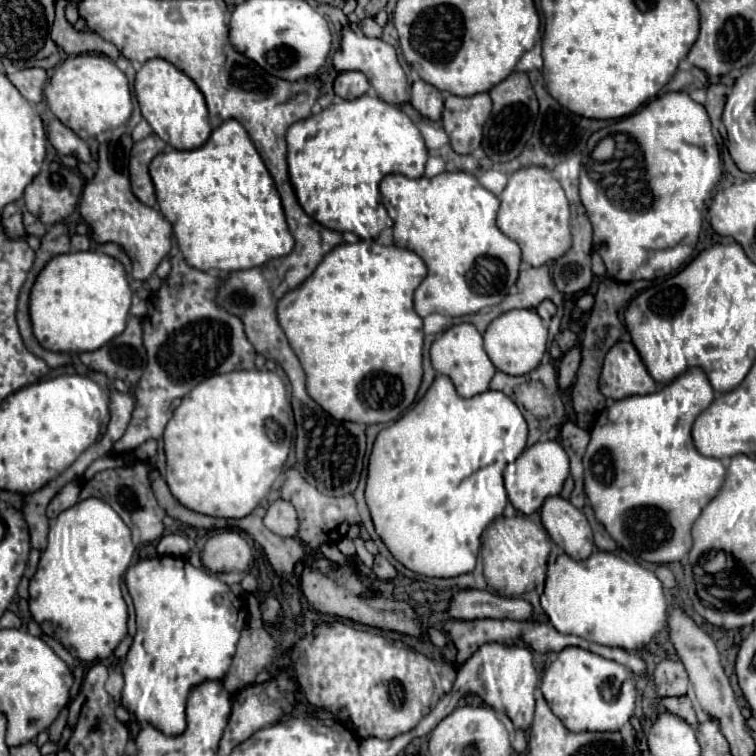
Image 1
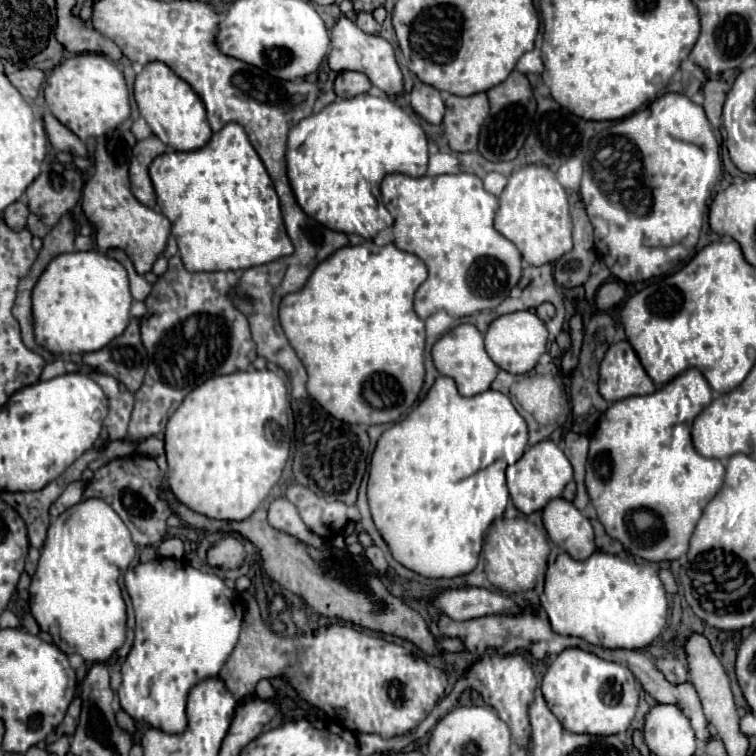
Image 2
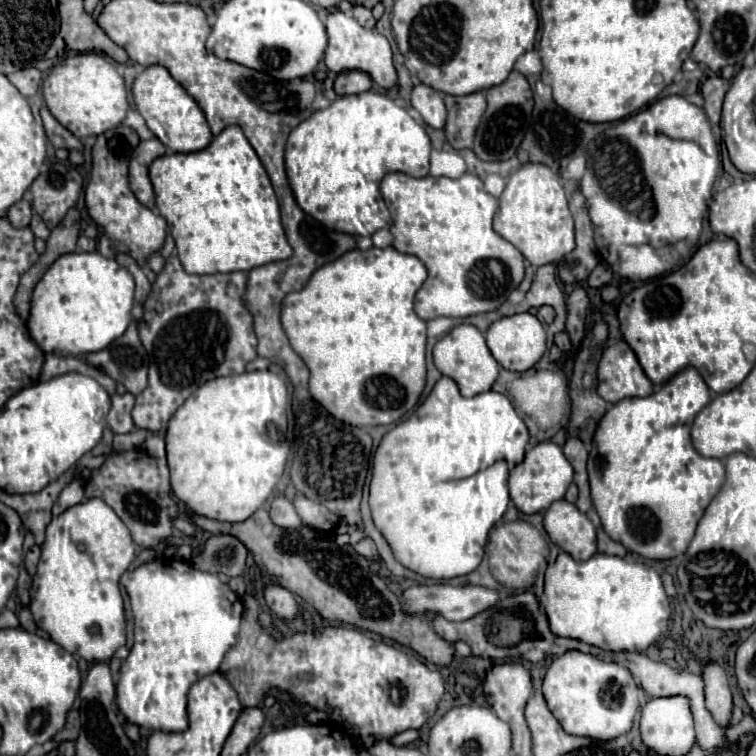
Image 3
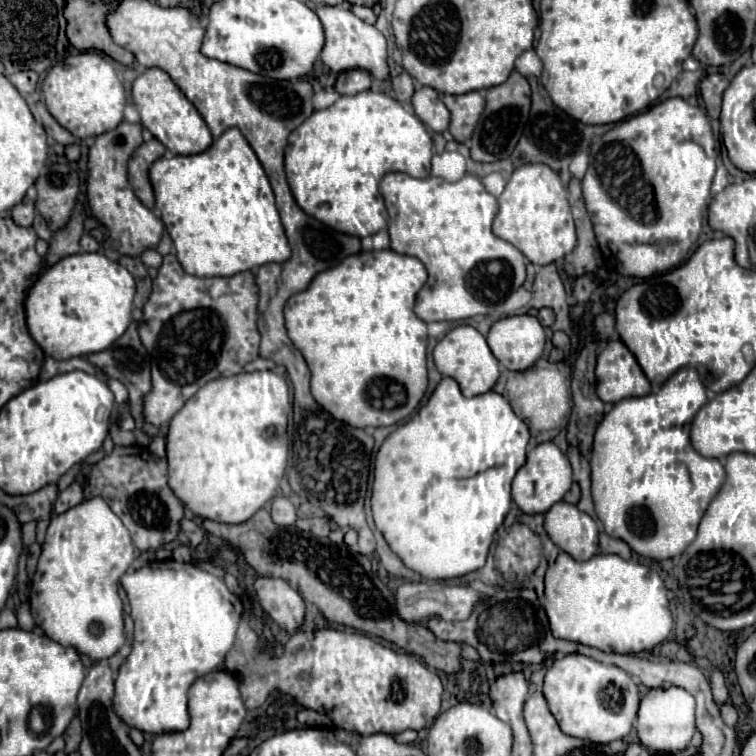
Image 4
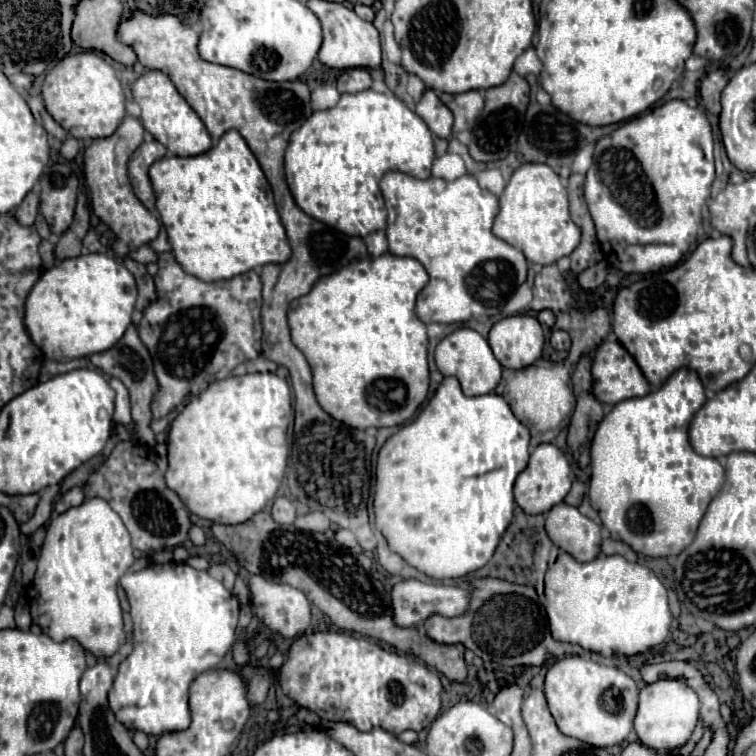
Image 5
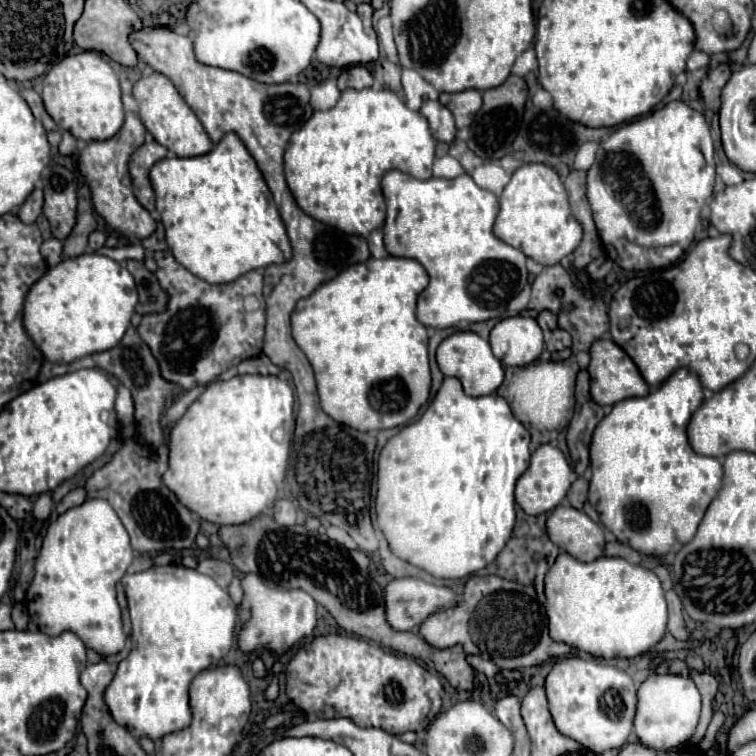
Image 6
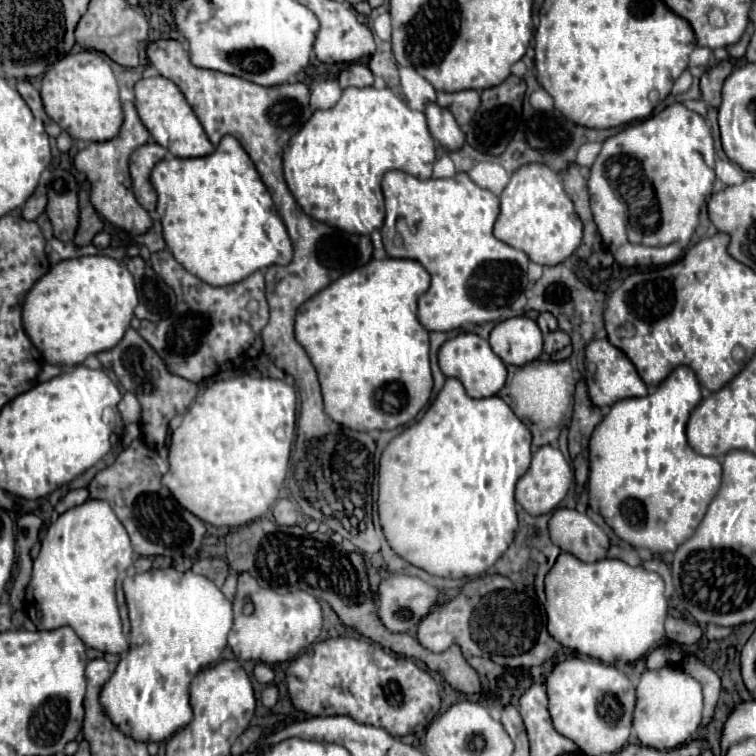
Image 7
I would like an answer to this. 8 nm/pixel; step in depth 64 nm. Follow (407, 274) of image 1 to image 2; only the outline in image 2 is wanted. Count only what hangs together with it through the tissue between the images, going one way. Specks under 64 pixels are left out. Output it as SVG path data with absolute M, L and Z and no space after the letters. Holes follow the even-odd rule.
M366 242L362 246L346 246L342 250L338 250L336 254L332 254L328 260L324 260L322 264L316 266L316 270L312 272L312 276L308 278L306 286L300 292L292 292L286 294L280 302L280 324L284 328L284 334L288 336L288 342L292 344L292 348L296 350L296 354L300 356L302 364L308 370L308 394L332 416L336 416L338 420L344 420L348 424L390 424L400 420L416 402L422 384L424 384L424 320L416 316L414 308L412 308L412 298L414 292L418 290L418 286L426 280L426 266L424 262L408 252L398 250L394 244L388 246L376 246L374 242Z

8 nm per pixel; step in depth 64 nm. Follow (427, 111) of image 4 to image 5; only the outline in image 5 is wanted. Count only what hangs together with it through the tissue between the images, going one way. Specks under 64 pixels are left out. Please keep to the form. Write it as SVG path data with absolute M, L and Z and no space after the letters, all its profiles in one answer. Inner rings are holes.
M424 92L416 106L416 114L428 124L434 136L448 140L452 134L452 112L438 100L434 92Z

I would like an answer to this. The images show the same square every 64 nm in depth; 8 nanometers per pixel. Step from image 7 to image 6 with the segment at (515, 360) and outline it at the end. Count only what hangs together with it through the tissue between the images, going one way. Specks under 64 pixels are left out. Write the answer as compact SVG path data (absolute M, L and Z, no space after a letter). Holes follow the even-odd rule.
M504 318L492 328L490 346L504 366L526 366L544 350L542 330L534 318Z

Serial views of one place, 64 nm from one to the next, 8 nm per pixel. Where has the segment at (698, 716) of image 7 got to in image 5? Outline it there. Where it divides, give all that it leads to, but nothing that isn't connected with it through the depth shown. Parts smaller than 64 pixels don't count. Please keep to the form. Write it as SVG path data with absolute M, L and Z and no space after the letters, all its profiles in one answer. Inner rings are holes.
M662 678L658 682L646 684L640 690L640 704L638 714L634 720L634 730L642 744L654 750L674 750L686 744L690 734L698 724L700 714L700 700L698 694L678 678Z

